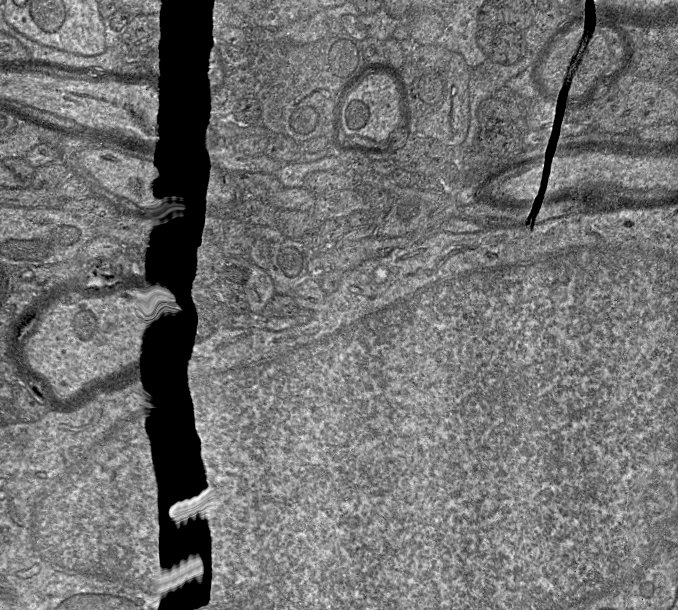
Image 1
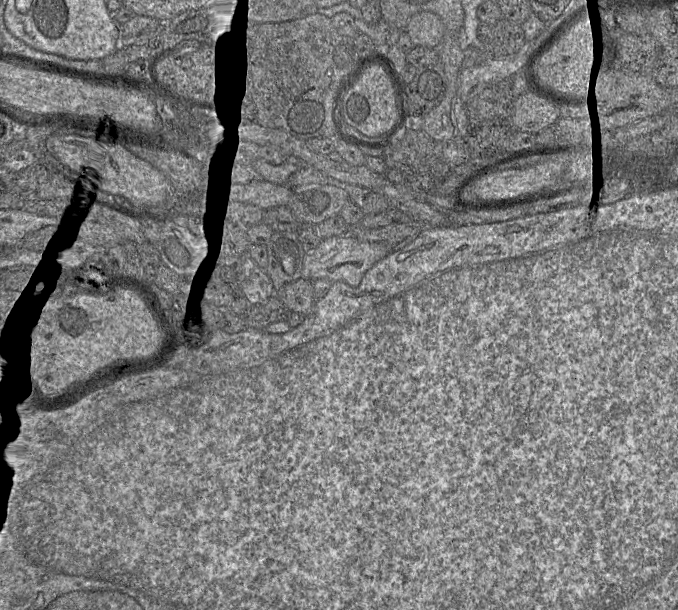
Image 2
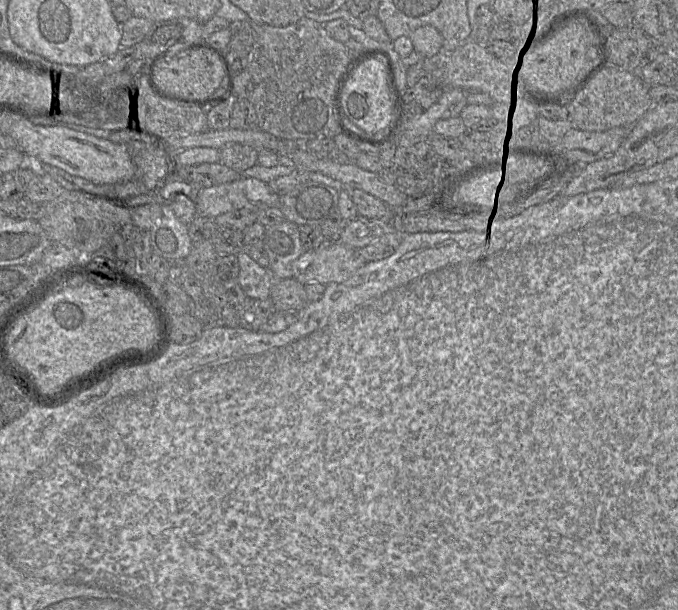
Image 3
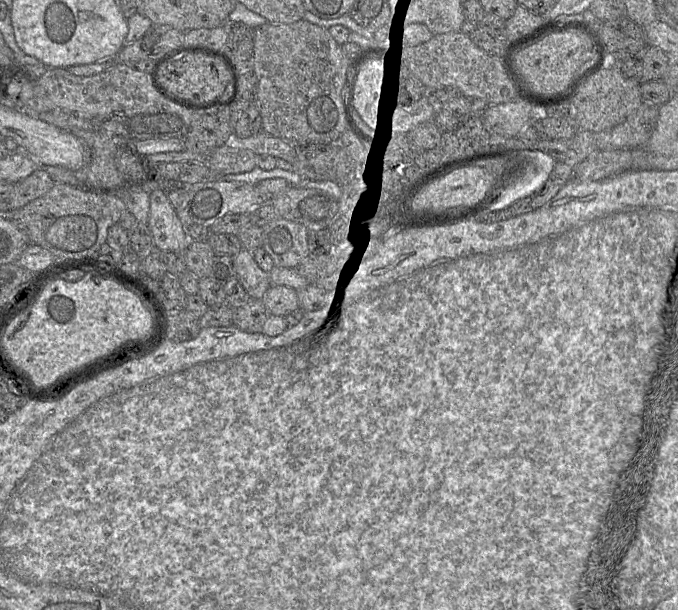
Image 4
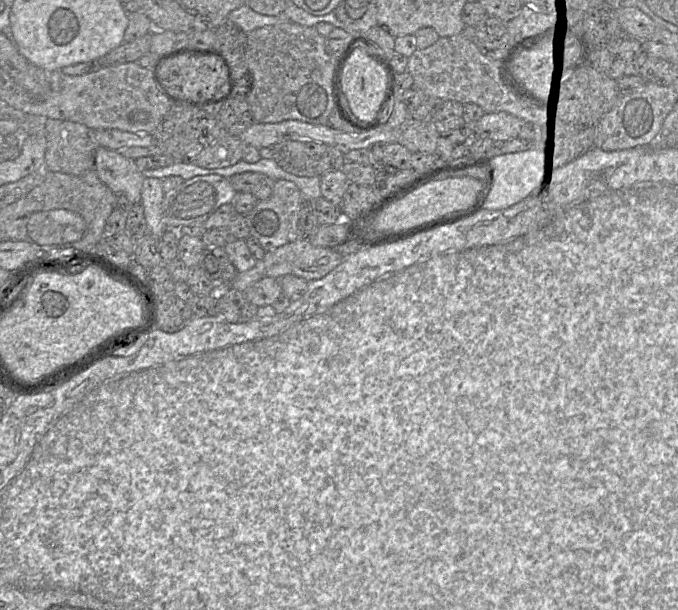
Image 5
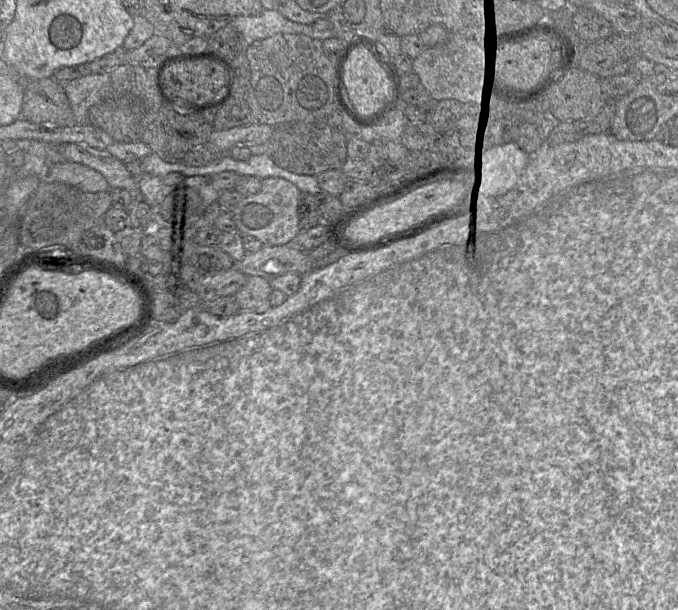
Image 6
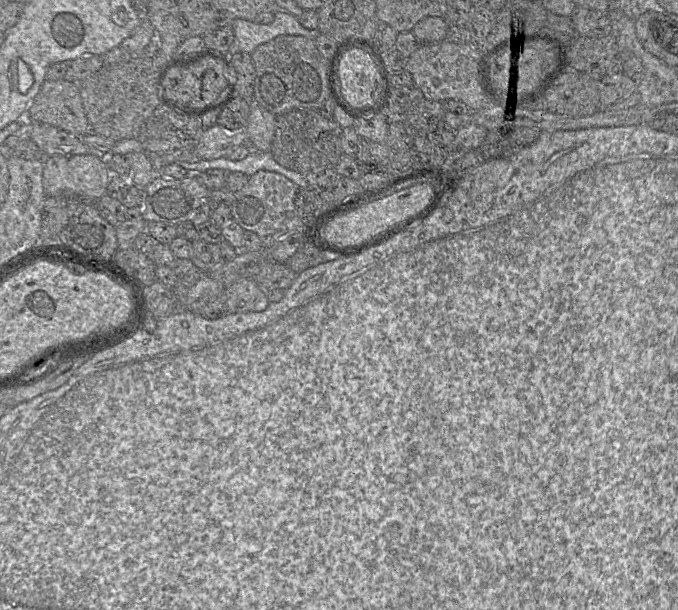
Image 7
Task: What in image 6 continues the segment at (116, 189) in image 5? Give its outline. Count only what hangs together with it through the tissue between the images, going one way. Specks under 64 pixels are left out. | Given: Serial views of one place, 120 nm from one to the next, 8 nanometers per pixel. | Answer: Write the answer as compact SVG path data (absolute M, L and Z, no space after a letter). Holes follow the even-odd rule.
M68 143L63 145L63 159L96 170L105 178L109 189L125 189L137 193L137 179L128 172L123 162L106 149L83 143Z

